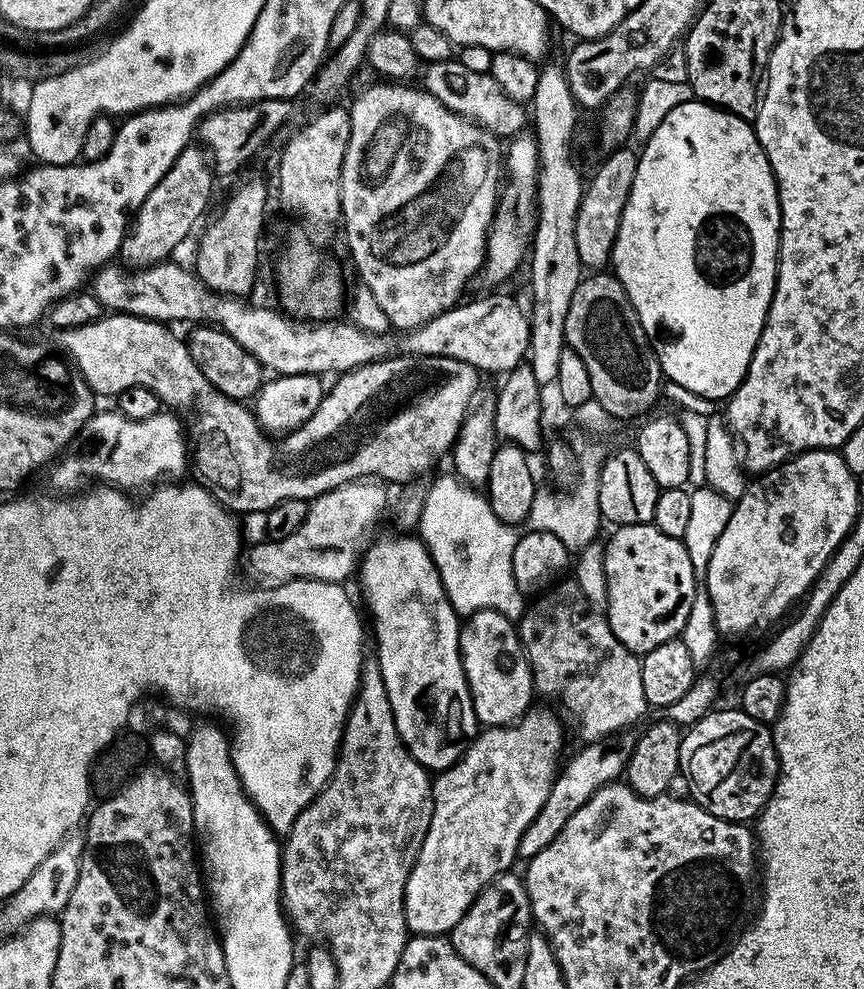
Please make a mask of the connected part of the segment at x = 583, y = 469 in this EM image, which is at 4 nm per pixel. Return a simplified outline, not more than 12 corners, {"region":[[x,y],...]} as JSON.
{"region":[[586,444],[569,495],[539,489],[524,526],[570,550],[599,536],[598,482],[608,450]]}

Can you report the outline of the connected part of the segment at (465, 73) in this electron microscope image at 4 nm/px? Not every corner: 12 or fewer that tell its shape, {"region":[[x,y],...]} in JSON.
{"region":[[459,58],[427,65],[422,88],[451,112],[508,138],[525,105]]}

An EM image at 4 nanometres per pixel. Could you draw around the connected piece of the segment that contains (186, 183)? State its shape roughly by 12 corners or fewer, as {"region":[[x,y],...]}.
{"region":[[184,148],[120,243],[132,270],[165,263],[205,219],[214,169]]}

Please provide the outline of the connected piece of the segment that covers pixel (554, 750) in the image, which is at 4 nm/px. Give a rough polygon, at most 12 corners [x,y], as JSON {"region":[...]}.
{"region":[[485,727],[432,780],[404,891],[409,933],[444,936],[556,781],[564,728]]}

